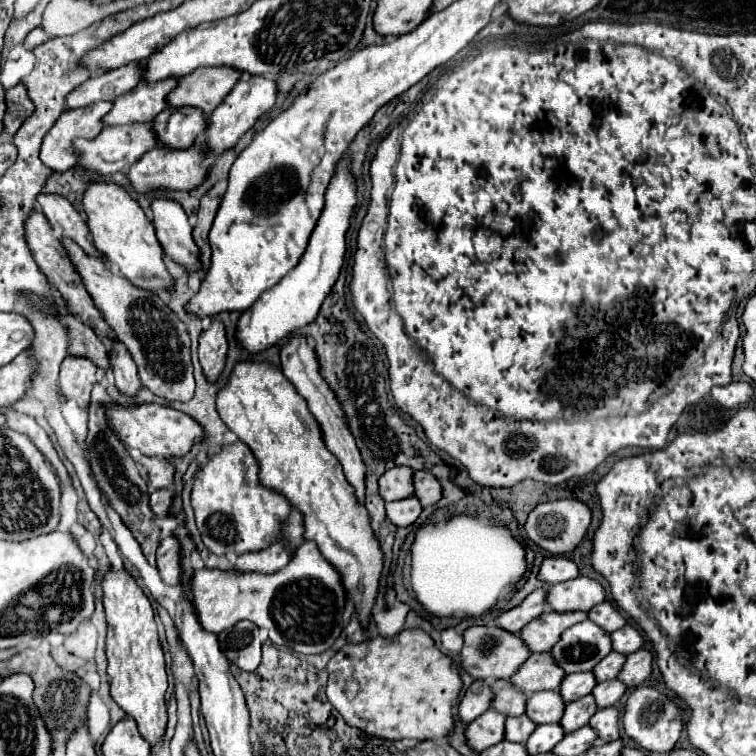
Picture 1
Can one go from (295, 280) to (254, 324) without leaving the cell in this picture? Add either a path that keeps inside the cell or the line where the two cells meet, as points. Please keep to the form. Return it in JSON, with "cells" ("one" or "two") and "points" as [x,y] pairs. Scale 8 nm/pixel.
{"cells":"one","points":[[279,305]]}

